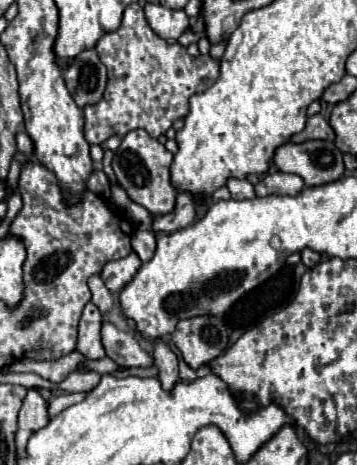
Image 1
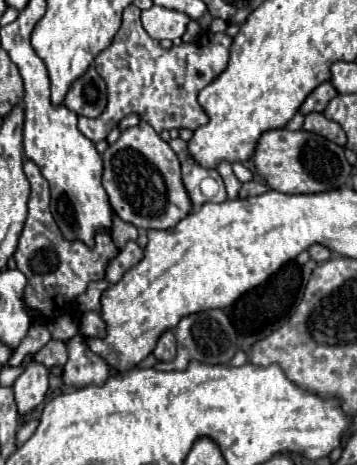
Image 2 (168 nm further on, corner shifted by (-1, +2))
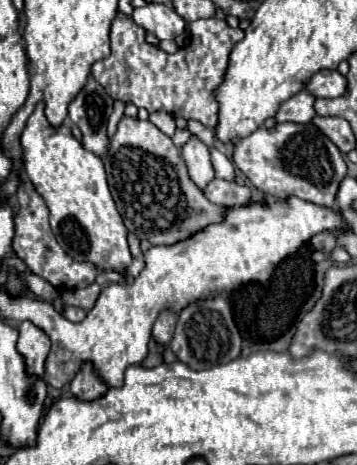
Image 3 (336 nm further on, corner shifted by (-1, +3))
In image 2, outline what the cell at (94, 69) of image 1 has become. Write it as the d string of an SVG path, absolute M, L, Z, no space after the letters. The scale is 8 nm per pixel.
M89 66L87 72L71 84L63 104L75 114L87 116L87 118L97 118L105 110L107 88L103 78L97 74L95 66Z

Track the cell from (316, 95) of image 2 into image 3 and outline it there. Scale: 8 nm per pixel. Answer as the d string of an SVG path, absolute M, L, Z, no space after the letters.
M305 89L299 91L297 95L293 95L291 99L287 99L285 103L281 103L275 121L277 123L285 123L285 121L293 121L293 123L309 123L315 115L313 109L313 101L315 97L311 97L311 93L307 93Z

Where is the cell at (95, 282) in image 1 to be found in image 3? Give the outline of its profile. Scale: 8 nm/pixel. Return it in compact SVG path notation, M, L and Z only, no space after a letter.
M97 283L85 287L85 289L73 289L73 291L65 291L61 297L63 297L63 303L65 305L75 305L75 307L81 307L83 311L89 311L97 297L99 297L99 291L101 287Z

